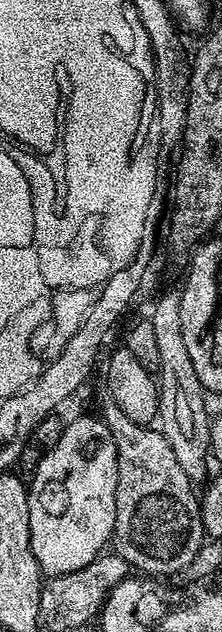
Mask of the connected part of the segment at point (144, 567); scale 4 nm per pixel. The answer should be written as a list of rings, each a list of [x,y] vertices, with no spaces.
[[[107,387],[100,390],[99,417],[110,428],[118,452],[118,488],[115,489],[115,528],[113,541],[115,551],[126,559],[129,567],[148,576],[171,576],[189,565],[201,549],[205,539],[201,524],[199,497],[194,494],[193,483],[178,463],[177,456],[166,440],[163,431],[130,420],[122,408],[114,403],[114,396]]]

